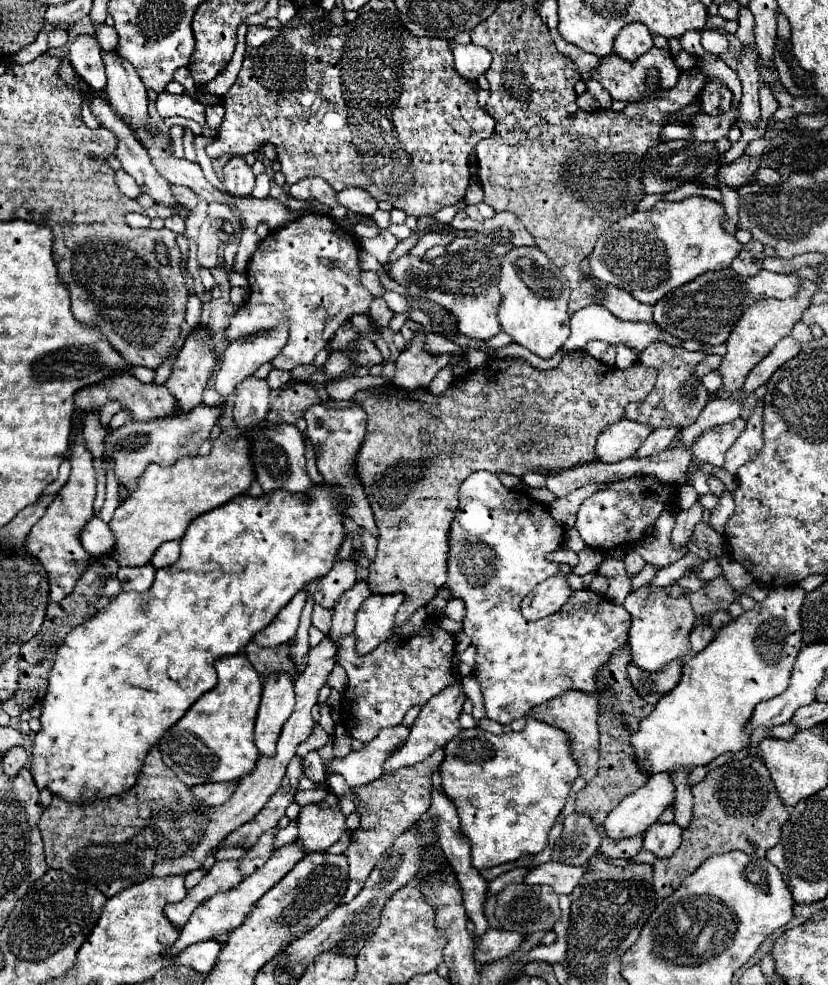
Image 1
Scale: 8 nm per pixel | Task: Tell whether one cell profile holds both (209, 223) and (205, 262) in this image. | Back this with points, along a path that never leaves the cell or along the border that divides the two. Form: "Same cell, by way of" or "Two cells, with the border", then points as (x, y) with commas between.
Same cell, by way of (205, 242)

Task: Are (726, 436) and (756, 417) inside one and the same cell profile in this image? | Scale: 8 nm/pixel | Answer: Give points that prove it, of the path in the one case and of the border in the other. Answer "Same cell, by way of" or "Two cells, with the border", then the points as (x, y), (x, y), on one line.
Two cells, with the border (721, 468), (725, 462), (726, 452), (734, 445), (738, 436), (746, 427), (746, 420)

